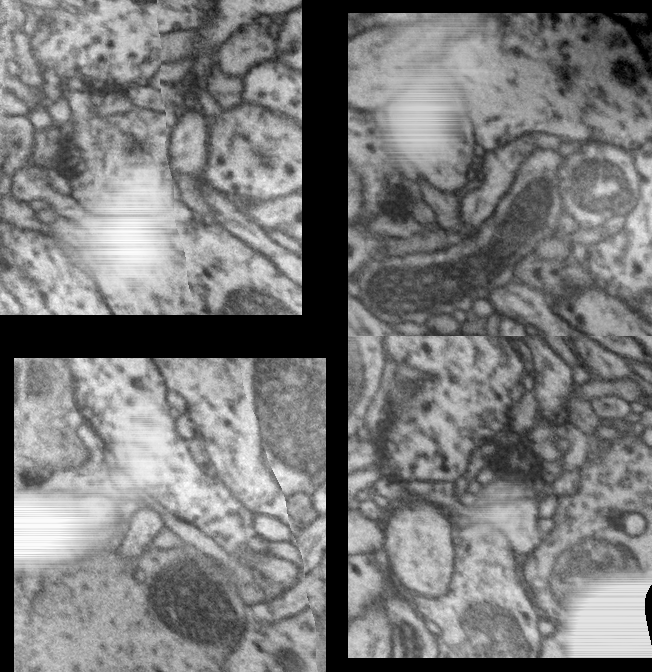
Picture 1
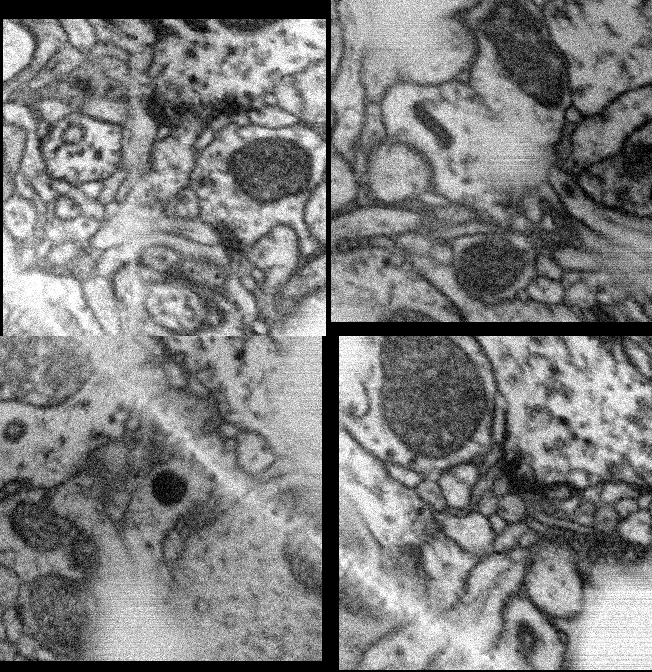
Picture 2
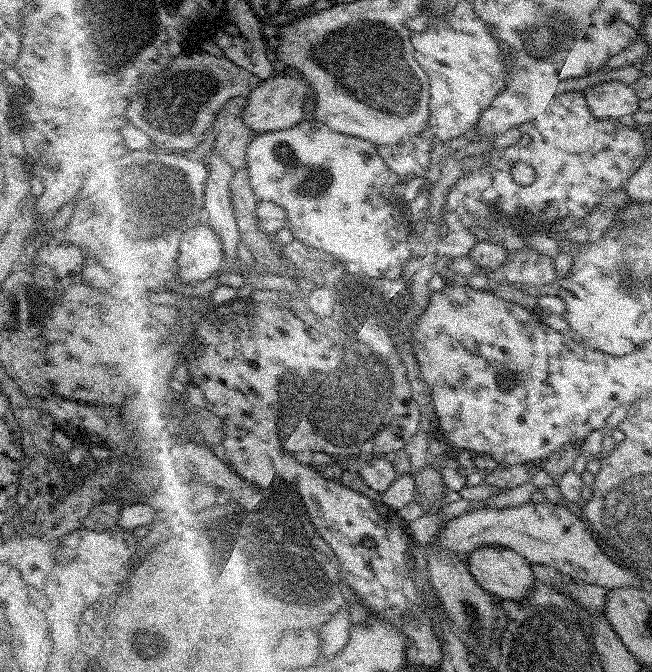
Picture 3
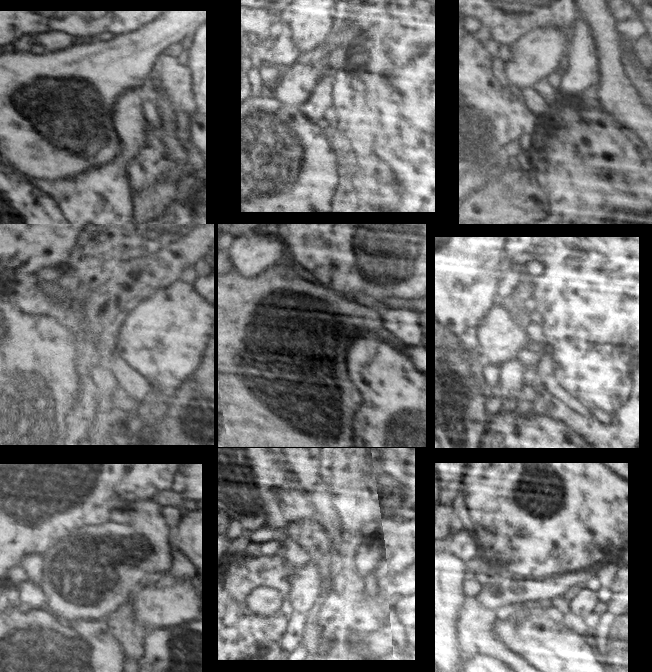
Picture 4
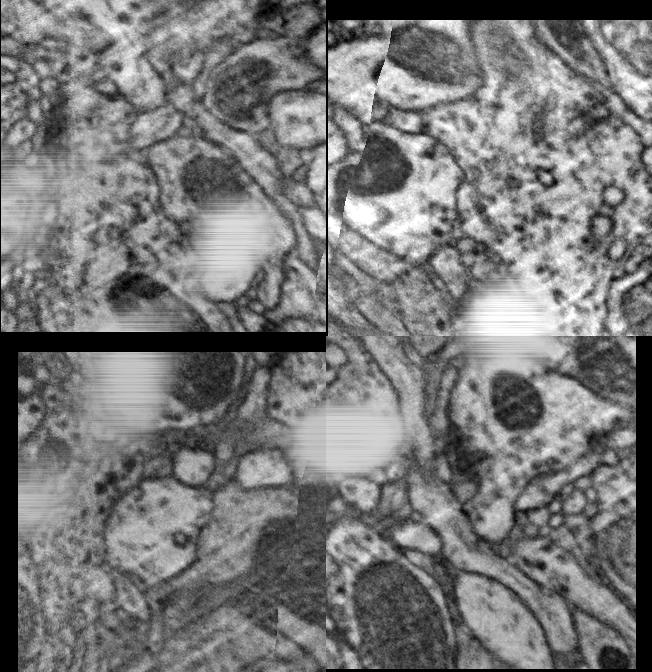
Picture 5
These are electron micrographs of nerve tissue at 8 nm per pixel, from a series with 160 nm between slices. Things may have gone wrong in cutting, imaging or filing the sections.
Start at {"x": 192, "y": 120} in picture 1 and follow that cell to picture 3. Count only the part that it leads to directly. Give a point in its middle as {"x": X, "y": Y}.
{"x": 202, "y": 253}

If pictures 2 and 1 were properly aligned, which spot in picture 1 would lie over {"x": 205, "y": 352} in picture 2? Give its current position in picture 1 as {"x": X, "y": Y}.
{"x": 103, "y": 405}

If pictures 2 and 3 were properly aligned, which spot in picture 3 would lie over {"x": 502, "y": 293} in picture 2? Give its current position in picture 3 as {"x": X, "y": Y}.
{"x": 415, "y": 283}

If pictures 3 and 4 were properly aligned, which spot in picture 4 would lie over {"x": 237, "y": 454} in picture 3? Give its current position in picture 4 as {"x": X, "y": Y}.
{"x": 306, "y": 238}

